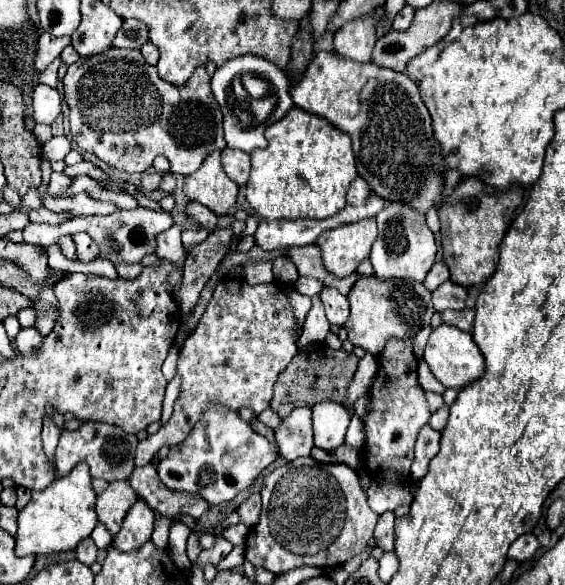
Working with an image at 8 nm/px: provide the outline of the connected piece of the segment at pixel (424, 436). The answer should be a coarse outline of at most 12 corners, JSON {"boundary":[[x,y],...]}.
{"boundary":[[430,424],[420,430],[414,447],[411,479],[420,480],[440,448],[440,432]]}

